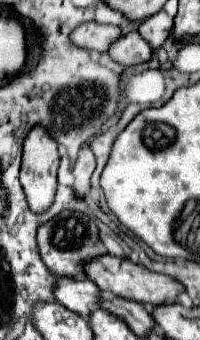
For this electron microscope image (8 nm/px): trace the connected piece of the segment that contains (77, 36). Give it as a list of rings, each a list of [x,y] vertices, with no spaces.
[[[84,22],[80,24],[72,34],[72,42],[80,48],[86,50],[96,50],[96,52],[106,52],[110,42],[120,38],[122,32],[118,26],[108,26],[108,24],[96,24],[96,22]]]

